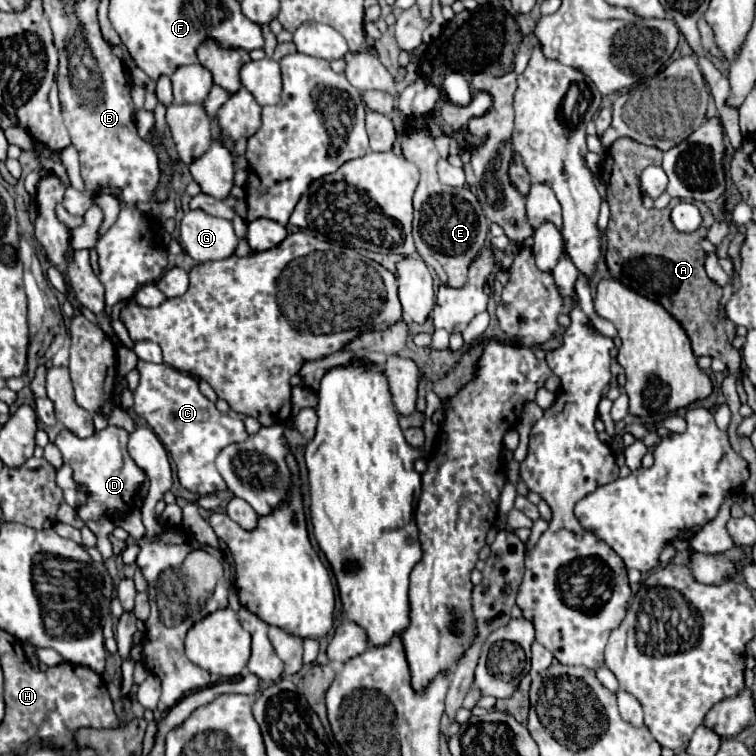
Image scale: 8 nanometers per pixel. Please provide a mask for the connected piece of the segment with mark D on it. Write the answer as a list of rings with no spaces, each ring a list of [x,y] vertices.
[[[108,425],[102,431],[96,431],[92,437],[80,439],[72,431],[62,429],[54,441],[64,457],[64,463],[72,467],[74,479],[84,487],[84,491],[90,493],[88,503],[78,509],[78,515],[88,521],[88,519],[102,519],[102,517],[122,517],[128,513],[136,499],[138,487],[144,483],[144,471],[132,461],[128,455],[126,443],[128,443],[128,433],[122,427]]]

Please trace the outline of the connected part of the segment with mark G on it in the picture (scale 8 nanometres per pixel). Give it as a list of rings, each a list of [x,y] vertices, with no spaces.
[[[188,211],[180,223],[180,245],[192,259],[204,263],[232,255],[238,237],[232,221],[212,217],[204,211]]]

